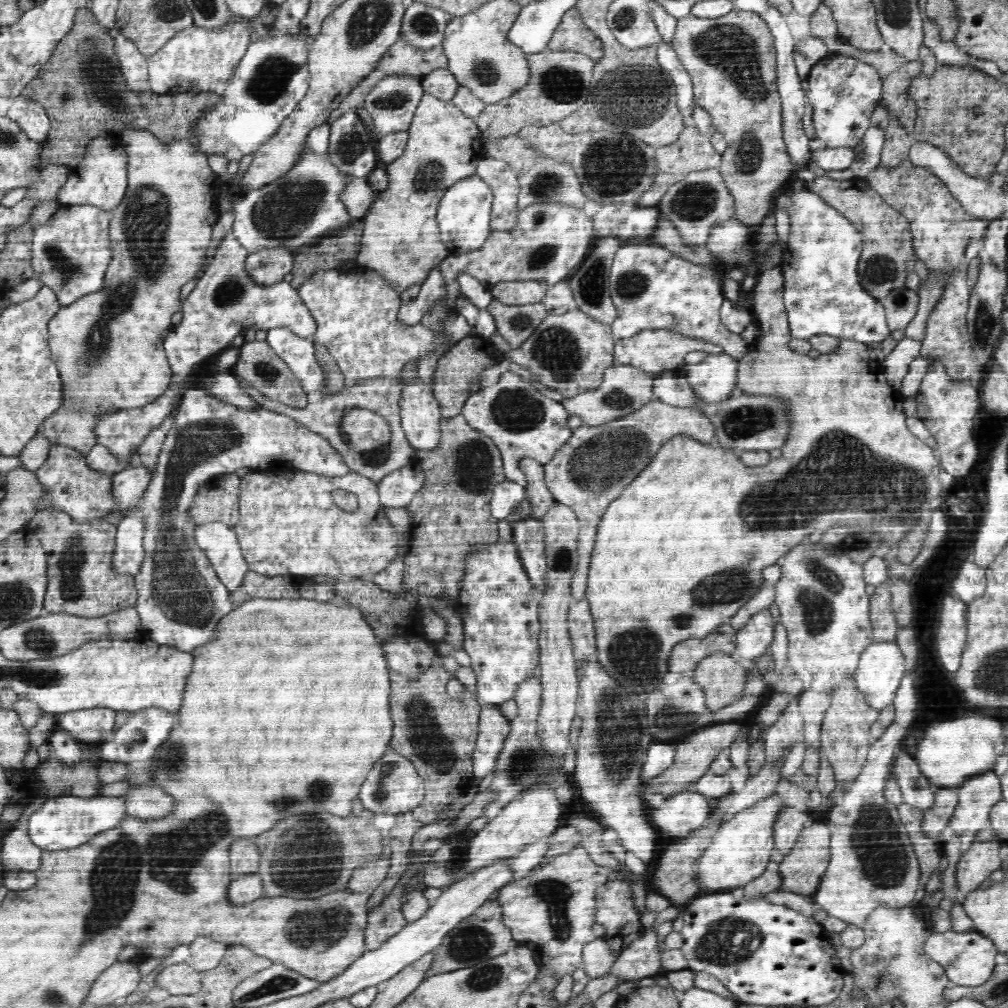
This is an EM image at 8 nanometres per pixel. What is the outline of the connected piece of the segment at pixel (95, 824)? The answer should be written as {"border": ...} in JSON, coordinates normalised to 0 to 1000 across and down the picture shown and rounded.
{"border":[[[73,789],[48,792],[38,804],[30,808],[28,813],[28,829],[32,835],[42,843],[58,844],[74,841],[87,835],[97,825],[118,820],[124,811],[124,792],[118,791],[91,791],[79,792]]]}

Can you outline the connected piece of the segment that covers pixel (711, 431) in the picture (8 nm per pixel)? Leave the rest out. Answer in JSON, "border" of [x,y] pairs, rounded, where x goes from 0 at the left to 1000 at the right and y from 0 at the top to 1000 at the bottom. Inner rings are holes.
{"border":[[[656,396],[641,400],[628,411],[599,420],[596,423],[577,421],[566,429],[565,435],[553,446],[546,458],[540,461],[542,483],[556,500],[567,504],[574,518],[572,536],[573,560],[566,575],[566,590],[577,595],[582,582],[582,569],[585,550],[591,538],[595,512],[601,508],[603,500],[617,490],[617,482],[637,467],[650,448],[671,431],[687,432],[696,439],[709,439],[709,427],[706,417],[694,407],[683,404],[665,403]]]}

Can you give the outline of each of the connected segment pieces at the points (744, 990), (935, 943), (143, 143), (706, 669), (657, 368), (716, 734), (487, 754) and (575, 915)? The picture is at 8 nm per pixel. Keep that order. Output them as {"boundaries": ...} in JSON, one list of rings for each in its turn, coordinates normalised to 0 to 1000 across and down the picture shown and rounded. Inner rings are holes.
{"boundaries":[[[[720,885],[689,889],[678,899],[677,905],[679,916],[676,926],[680,934],[675,941],[682,951],[682,961],[709,968],[733,996],[815,998],[832,989],[838,964],[823,931],[819,931],[819,924],[806,917],[806,910],[800,911],[779,898],[762,897],[759,891],[738,892],[734,887],[724,889]]],[[[968,923],[927,925],[919,933],[917,944],[923,951],[935,956],[943,977],[970,978],[982,970],[989,958],[989,940],[986,934]]],[[[134,127],[122,128],[120,135],[119,145],[127,154],[127,187],[121,200],[108,210],[111,256],[102,273],[102,284],[67,304],[61,304],[48,322],[49,347],[51,355],[58,359],[64,398],[55,411],[48,413],[40,431],[51,439],[75,444],[83,453],[97,438],[93,423],[99,411],[117,405],[146,403],[169,384],[172,365],[161,341],[173,323],[171,313],[180,309],[181,284],[192,277],[204,262],[210,225],[218,216],[216,192],[222,184],[218,175],[208,168],[205,154],[194,150],[188,139],[161,142],[151,131]]],[[[719,646],[708,647],[697,653],[687,666],[687,677],[698,686],[700,702],[710,705],[728,696],[742,676],[743,662],[739,657],[728,656]]],[[[665,326],[636,327],[625,336],[612,338],[609,345],[609,356],[612,362],[626,362],[651,375],[659,368],[677,366],[681,353],[689,348],[697,348],[702,352],[713,352],[717,346],[694,335],[674,333],[671,329],[665,329]]],[[[714,718],[714,720],[704,720],[704,722],[696,722],[690,728],[687,728],[681,736],[675,736],[671,740],[671,750],[669,758],[665,762],[661,762],[655,770],[651,770],[651,774],[643,776],[643,782],[651,788],[657,788],[659,792],[666,791],[669,788],[681,784],[687,776],[690,776],[695,770],[703,766],[703,760],[708,756],[708,753],[716,746],[722,743],[723,740],[730,734],[730,730],[734,728],[734,720],[732,718]]],[[[493,700],[477,701],[474,728],[469,744],[469,767],[480,772],[491,763],[506,726],[506,715]]],[[[571,838],[567,845],[551,849],[546,856],[530,861],[523,865],[520,871],[496,882],[492,894],[496,897],[499,905],[499,916],[507,923],[508,932],[514,934],[516,938],[524,939],[529,944],[535,959],[532,971],[542,986],[549,984],[558,968],[568,967],[572,960],[579,961],[578,940],[583,935],[592,931],[587,924],[587,919],[591,917],[589,911],[590,884],[599,876],[604,875],[604,865],[606,864],[585,852],[581,841]],[[542,960],[546,961],[546,968],[540,964]]]]}

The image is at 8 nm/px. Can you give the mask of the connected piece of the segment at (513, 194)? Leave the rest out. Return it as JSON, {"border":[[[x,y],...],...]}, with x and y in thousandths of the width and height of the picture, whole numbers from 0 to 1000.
{"border":[[[480,154],[474,159],[473,173],[481,178],[487,187],[488,227],[505,227],[514,212],[515,181],[514,174],[502,160]]]}

